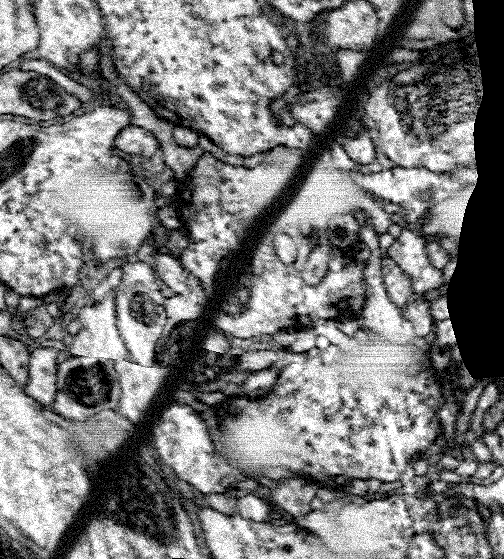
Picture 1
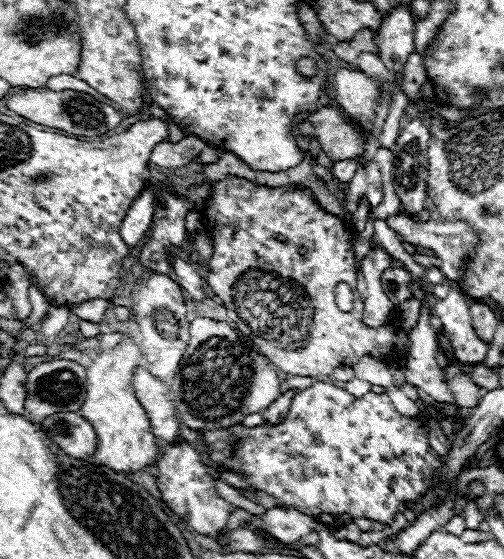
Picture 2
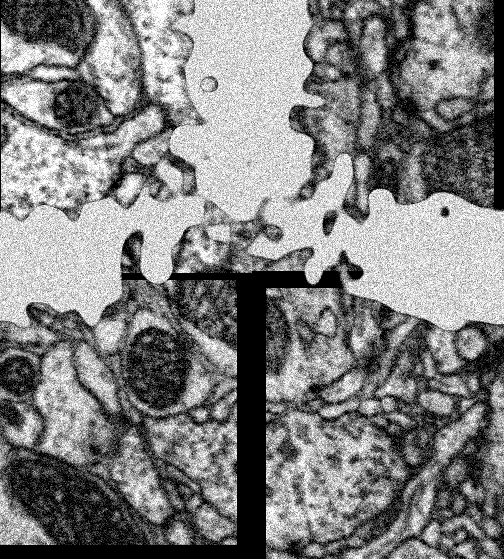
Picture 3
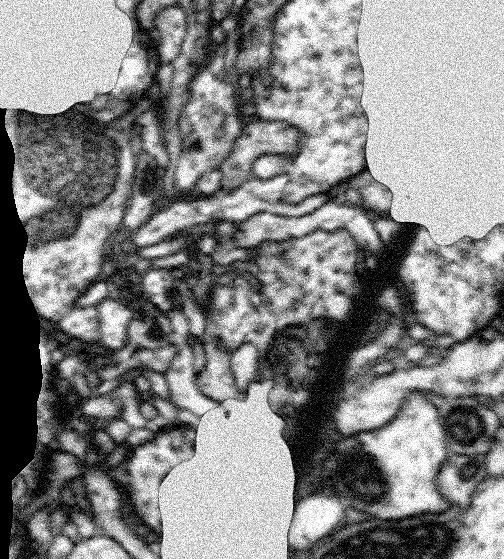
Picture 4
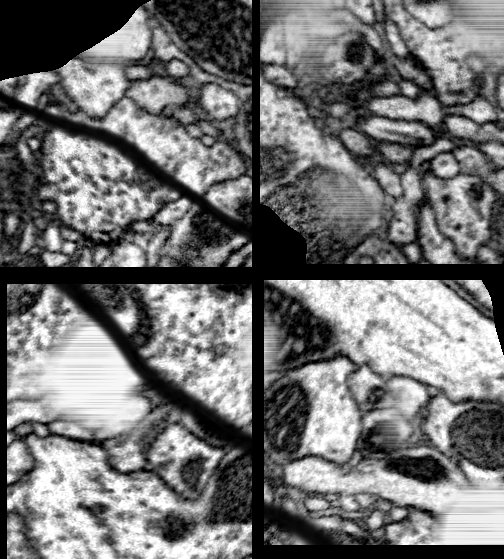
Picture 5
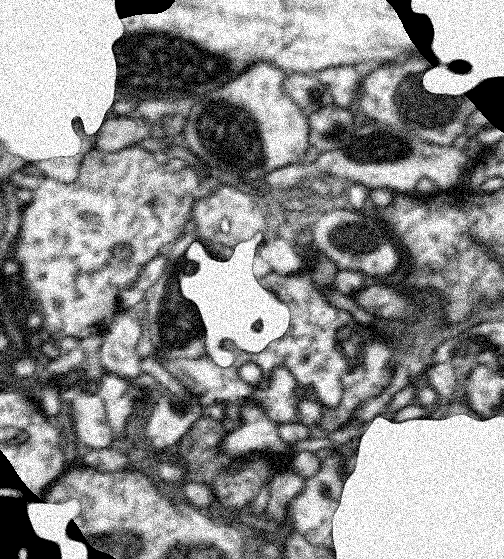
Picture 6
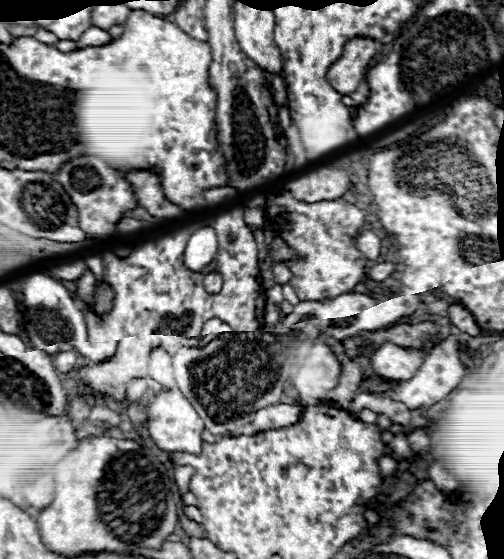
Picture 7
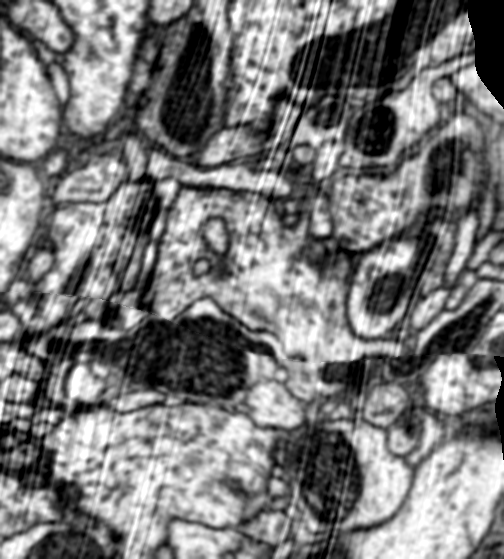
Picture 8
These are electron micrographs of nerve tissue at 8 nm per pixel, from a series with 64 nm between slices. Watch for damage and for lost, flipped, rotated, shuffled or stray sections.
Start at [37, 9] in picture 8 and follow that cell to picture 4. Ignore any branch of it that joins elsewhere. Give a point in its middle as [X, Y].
[171, 23]

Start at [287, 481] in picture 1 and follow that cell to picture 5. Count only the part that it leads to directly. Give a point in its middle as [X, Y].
[157, 92]

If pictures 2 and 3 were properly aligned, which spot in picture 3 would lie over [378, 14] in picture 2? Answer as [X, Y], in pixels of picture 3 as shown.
[349, 29]

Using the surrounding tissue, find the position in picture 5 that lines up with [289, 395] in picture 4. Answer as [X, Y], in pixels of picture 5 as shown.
[213, 257]

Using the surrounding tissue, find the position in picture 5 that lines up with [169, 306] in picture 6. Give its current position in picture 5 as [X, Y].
[179, 255]

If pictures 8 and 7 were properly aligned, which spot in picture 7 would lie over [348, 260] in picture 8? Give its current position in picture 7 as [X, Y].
[74, 286]

